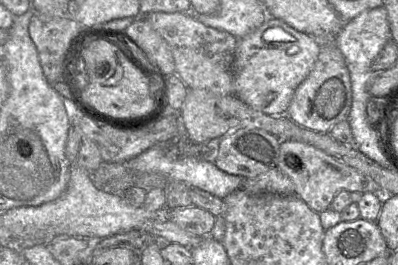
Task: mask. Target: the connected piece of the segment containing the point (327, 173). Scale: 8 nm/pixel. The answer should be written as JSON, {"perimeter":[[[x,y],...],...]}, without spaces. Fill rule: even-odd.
{"perimeter":[[[280,140],[276,168],[292,181],[294,194],[317,213],[329,209],[335,195],[342,190],[349,192],[357,191],[360,193],[374,192],[382,195],[378,184],[370,177],[322,150],[300,141]]]}

